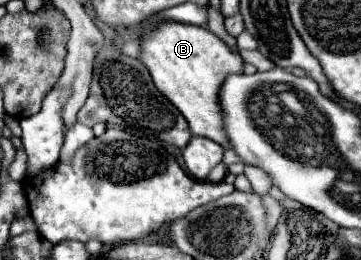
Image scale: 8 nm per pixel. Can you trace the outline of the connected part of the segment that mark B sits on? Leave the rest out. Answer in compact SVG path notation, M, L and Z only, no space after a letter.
M172 21L170 25L156 25L154 31L150 31L150 37L146 37L146 41L140 41L140 45L142 63L150 71L156 89L184 115L192 135L212 139L222 147L230 147L224 131L218 93L228 75L244 73L242 57L238 53L232 53L226 43L210 33L206 27L182 25Z

